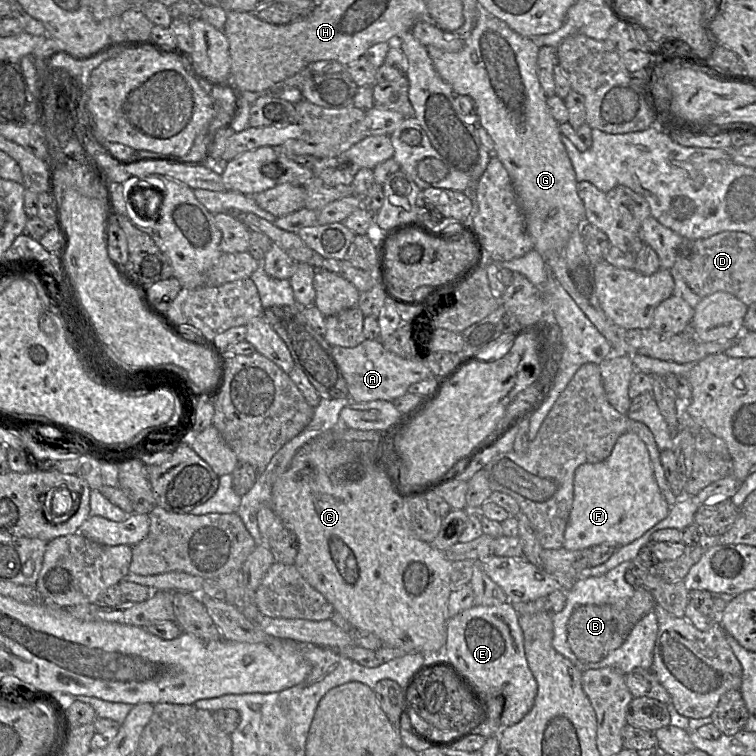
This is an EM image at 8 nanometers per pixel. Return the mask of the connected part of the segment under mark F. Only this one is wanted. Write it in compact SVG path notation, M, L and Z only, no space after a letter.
M635 433L622 434L609 457L576 469L573 504L562 548L574 551L602 543L625 546L665 519L670 507L654 478L645 443Z

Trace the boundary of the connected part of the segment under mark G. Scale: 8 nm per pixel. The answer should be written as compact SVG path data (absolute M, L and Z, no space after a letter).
M483 11L458 52L447 52L434 46L426 46L434 67L459 96L472 99L474 120L484 128L494 143L496 156L507 170L516 192L526 228L534 249L546 264L555 259L566 246L570 235L585 222L585 207L577 193L577 180L572 163L561 141L559 123L547 106L547 97L537 73L537 58L540 48L527 37L513 31L506 22Z

